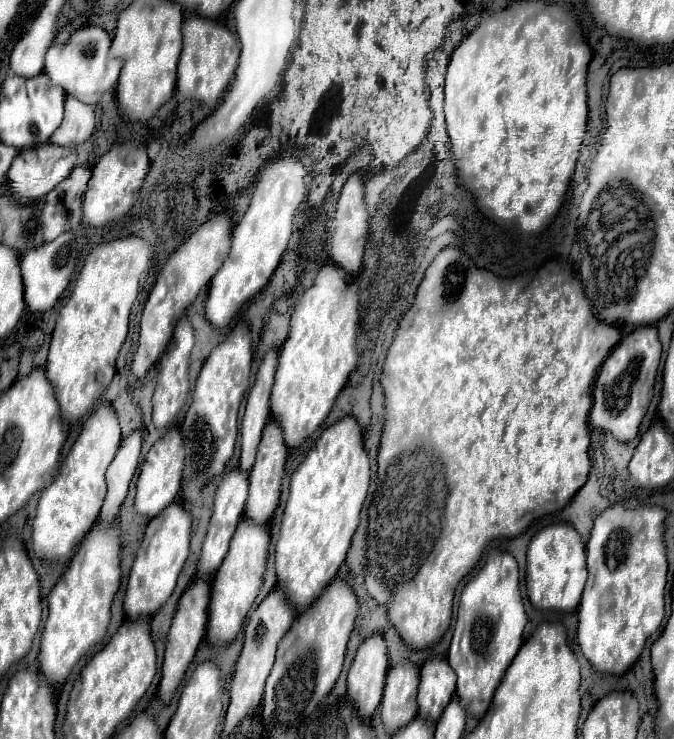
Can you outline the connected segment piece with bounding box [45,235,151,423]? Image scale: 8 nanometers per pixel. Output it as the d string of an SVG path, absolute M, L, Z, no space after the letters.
M139 235L101 243L85 257L73 293L57 317L45 365L67 423L77 423L111 383L117 353L127 337L129 313L139 293L139 279L147 271L149 259L149 245Z

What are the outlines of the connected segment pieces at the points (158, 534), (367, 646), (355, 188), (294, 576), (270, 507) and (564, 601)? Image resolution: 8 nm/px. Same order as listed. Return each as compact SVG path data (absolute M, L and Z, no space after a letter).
M171 503L165 511L153 517L147 525L141 555L135 559L125 591L125 613L129 619L137 619L141 615L151 617L173 593L181 567L189 555L189 539L191 539L191 515L183 509L181 503Z
M377 633L367 637L359 645L353 665L347 673L347 695L363 719L369 719L381 703L387 671L389 657L383 635Z
M355 173L351 175L339 195L337 201L337 211L335 211L335 231L331 237L331 259L339 267L343 267L347 273L357 275L361 271L361 259L363 259L363 249L365 249L365 239L367 239L367 207L365 207L365 189L363 189L363 179Z
M345 417L327 427L291 475L289 499L277 541L275 571L279 585L295 607L307 609L333 581L345 561L351 537L359 527L359 513L371 479L369 457L363 449L361 425Z
M271 419L269 425L265 425L265 433L261 439L261 445L257 449L257 459L253 469L249 471L249 499L245 505L245 515L253 519L255 523L263 525L269 523L273 517L275 507L279 505L279 493L281 493L281 479L285 473L285 461L287 461L287 445L283 441L283 429L277 419Z
M555 523L541 529L527 547L527 593L537 609L575 611L587 581L585 543L569 523Z

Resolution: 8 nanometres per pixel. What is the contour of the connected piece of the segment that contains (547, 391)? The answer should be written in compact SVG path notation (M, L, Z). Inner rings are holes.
M445 247L433 263L427 267L425 277L417 289L415 301L411 309L399 323L395 339L387 351L387 359L381 373L381 385L385 391L387 417L381 435L381 449L377 457L377 491L375 499L369 507L369 531L367 531L367 577L365 587L373 599L379 603L389 603L389 617L403 641L425 649L437 643L451 623L451 607L459 581L473 569L473 565L481 559L485 545L497 537L517 537L537 515L548 515L563 509L573 495L585 485L591 463L589 463L589 411L593 407L593 383L597 379L597 371L601 369L605 357L611 349L621 341L621 331L601 319L595 317L591 309L591 301L585 297L579 279L573 275L569 265L549 263L541 267L531 279L513 279L505 281L487 269L479 269L473 265L469 255L459 247ZM441 483L441 529L437 537L429 533L429 513L425 513L425 505L429 505L429 497L433 495L433 485Z

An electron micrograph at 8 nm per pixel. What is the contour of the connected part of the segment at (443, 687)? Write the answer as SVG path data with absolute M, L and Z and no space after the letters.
M427 659L421 667L419 683L419 715L429 721L437 721L455 693L455 673L447 659Z

